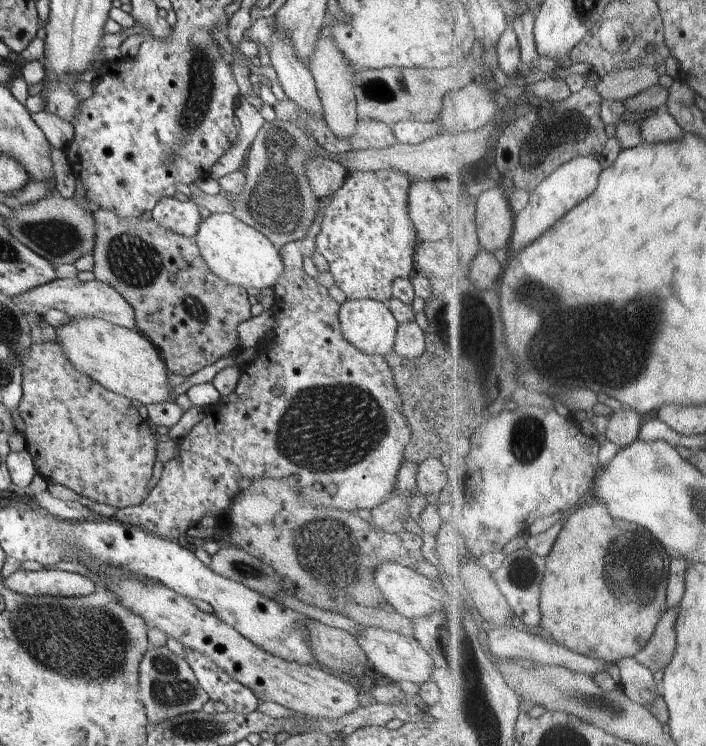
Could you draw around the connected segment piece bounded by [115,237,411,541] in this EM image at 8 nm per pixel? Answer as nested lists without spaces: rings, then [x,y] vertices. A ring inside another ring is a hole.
[[[306,237],[278,247],[280,258],[284,262],[284,274],[280,276],[280,280],[276,280],[276,284],[273,286],[275,301],[271,311],[274,316],[274,328],[270,330],[270,335],[258,347],[256,359],[241,368],[241,375],[234,392],[221,396],[222,402],[218,401],[218,406],[212,408],[214,421],[210,422],[210,406],[208,406],[204,409],[204,418],[193,426],[188,435],[177,441],[179,458],[170,459],[163,464],[160,480],[152,488],[146,500],[142,504],[127,506],[116,511],[115,517],[122,524],[141,528],[147,533],[152,533],[153,536],[176,541],[181,535],[186,534],[190,526],[198,525],[204,517],[215,516],[218,518],[222,514],[227,514],[232,501],[240,491],[239,480],[242,478],[252,481],[261,478],[266,480],[294,479],[296,480],[296,492],[300,492],[300,500],[304,504],[318,506],[318,508],[335,508],[357,513],[358,510],[372,510],[390,500],[396,476],[404,462],[404,448],[411,440],[411,428],[408,428],[407,417],[403,413],[403,400],[400,400],[400,392],[396,389],[392,370],[384,357],[364,354],[344,340],[344,336],[340,332],[340,320],[338,320],[338,310],[340,310],[341,304],[330,296],[326,286],[316,282],[314,277],[310,277],[304,271],[304,264],[302,264],[304,256],[311,257],[316,253],[314,244],[316,244],[314,237]],[[276,388],[281,390],[280,396],[273,392]]]

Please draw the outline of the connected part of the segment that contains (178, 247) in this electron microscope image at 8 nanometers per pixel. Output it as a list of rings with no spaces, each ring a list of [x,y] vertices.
[[[94,209],[94,224],[96,224],[96,236],[94,236],[94,250],[91,253],[94,258],[94,267],[92,272],[94,272],[97,281],[111,285],[116,292],[119,292],[125,299],[127,299],[128,304],[132,306],[136,318],[136,329],[151,340],[153,345],[158,349],[158,352],[162,355],[163,361],[166,366],[174,372],[174,374],[180,374],[180,376],[188,377],[194,372],[198,372],[204,368],[204,366],[209,366],[214,364],[219,358],[226,356],[228,352],[236,350],[238,347],[238,327],[241,322],[248,320],[252,317],[250,313],[250,302],[248,301],[248,293],[246,293],[245,288],[240,288],[239,286],[234,286],[233,284],[228,284],[224,280],[220,280],[208,266],[202,256],[200,256],[200,250],[194,242],[195,237],[186,238],[186,236],[178,236],[174,234],[172,230],[166,230],[162,226],[158,226],[154,219],[146,220],[146,218],[136,217],[136,218],[124,218],[119,217],[118,214],[109,210]]]

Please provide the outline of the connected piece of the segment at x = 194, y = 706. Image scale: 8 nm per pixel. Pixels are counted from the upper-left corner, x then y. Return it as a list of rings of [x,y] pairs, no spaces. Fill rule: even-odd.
[[[166,645],[150,648],[145,652],[138,668],[138,691],[141,702],[146,706],[149,728],[179,714],[202,711],[202,706],[209,700],[206,691],[197,683],[190,664],[170,651]]]

